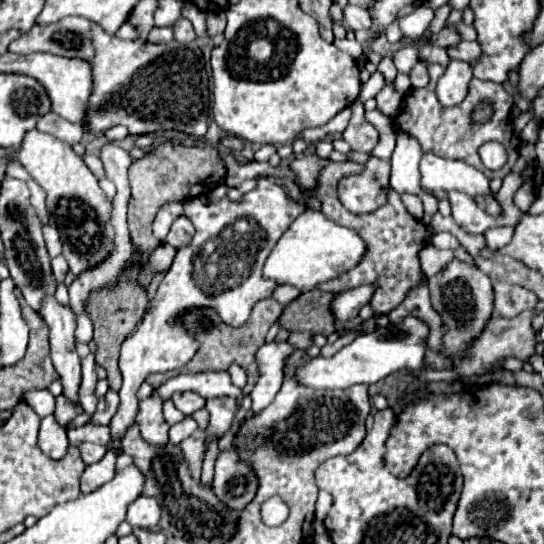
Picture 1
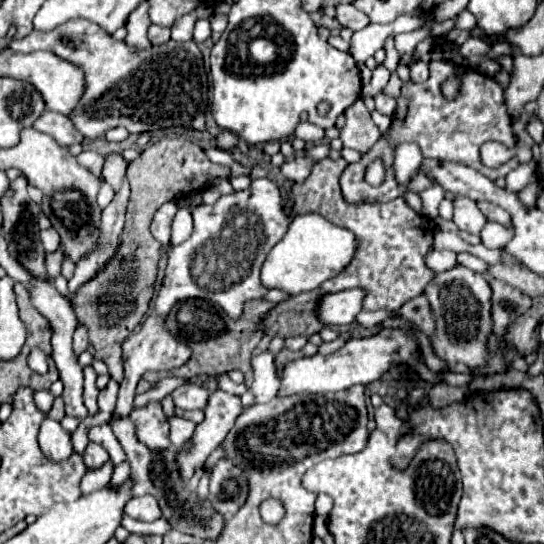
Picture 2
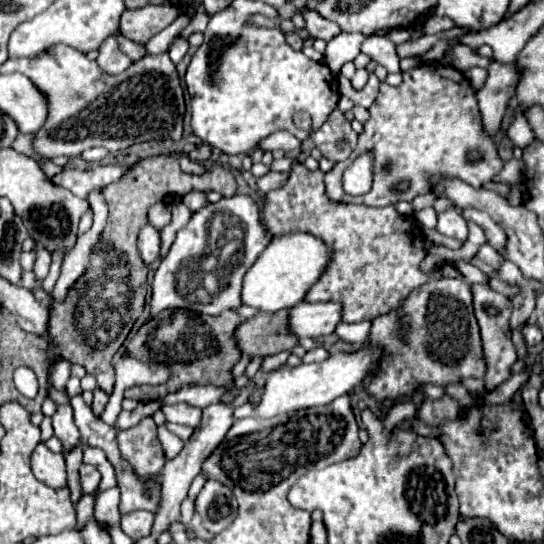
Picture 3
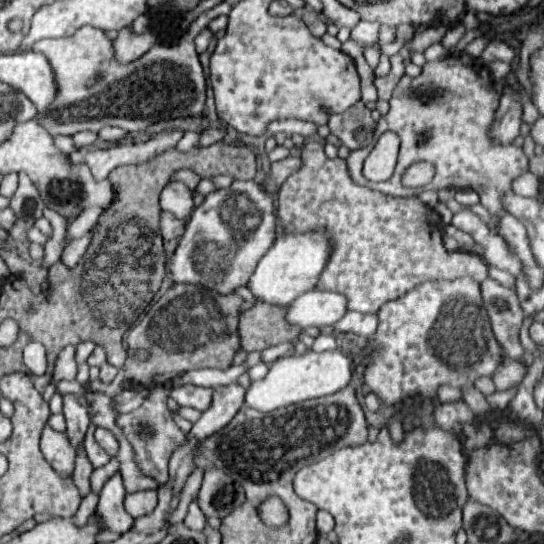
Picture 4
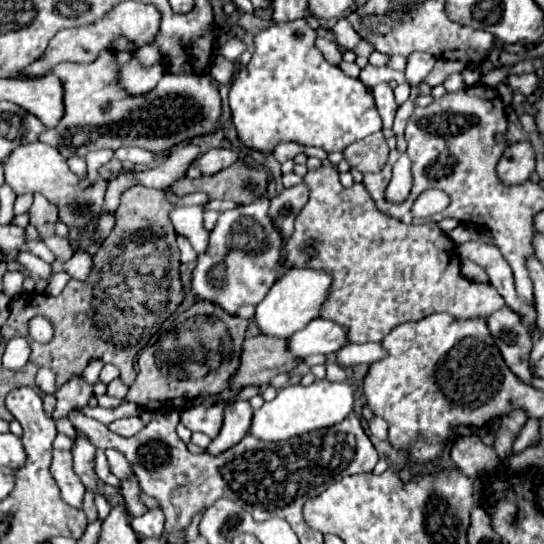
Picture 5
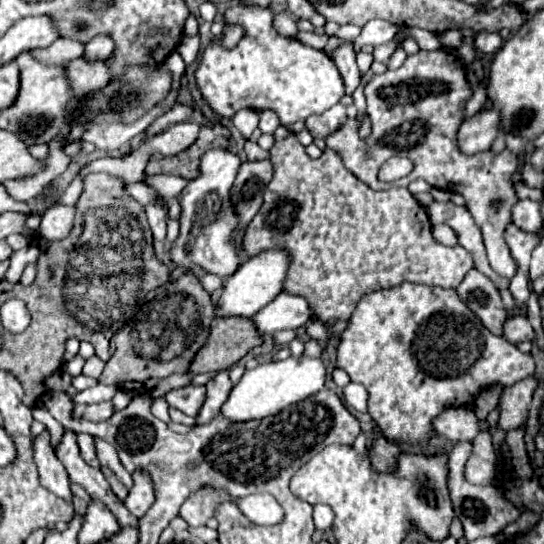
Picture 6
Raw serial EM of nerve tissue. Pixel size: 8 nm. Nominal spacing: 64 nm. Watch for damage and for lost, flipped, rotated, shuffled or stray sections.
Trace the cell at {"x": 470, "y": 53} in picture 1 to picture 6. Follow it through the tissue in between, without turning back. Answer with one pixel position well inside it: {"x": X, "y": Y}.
{"x": 487, "y": 42}

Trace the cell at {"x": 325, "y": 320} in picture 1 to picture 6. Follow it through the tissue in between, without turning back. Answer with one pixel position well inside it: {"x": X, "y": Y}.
{"x": 229, "y": 340}

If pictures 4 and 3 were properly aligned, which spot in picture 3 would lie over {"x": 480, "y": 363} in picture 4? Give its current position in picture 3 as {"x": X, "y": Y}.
{"x": 469, "y": 368}

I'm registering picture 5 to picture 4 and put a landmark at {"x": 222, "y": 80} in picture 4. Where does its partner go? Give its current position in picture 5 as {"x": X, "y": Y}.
{"x": 240, "y": 106}

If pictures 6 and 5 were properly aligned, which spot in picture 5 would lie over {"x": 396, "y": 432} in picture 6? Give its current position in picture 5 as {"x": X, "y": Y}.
{"x": 414, "y": 464}

